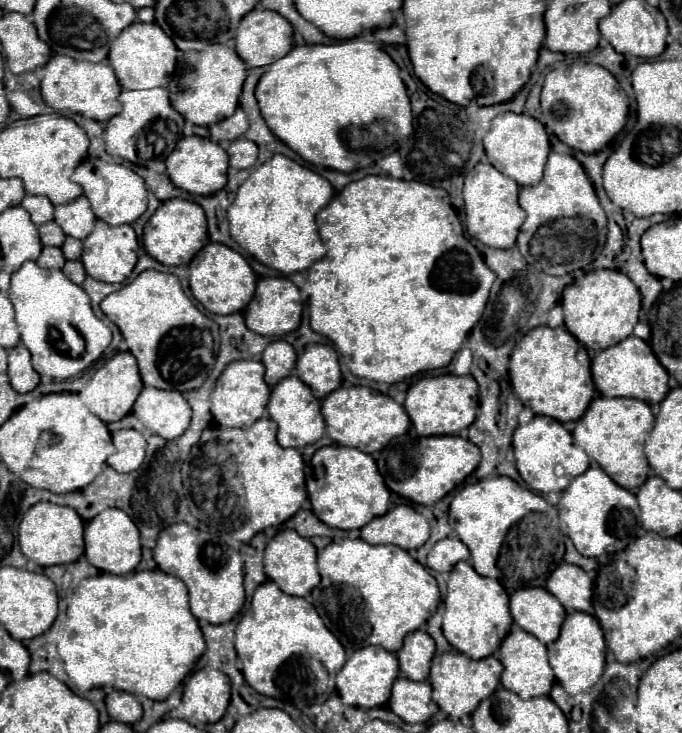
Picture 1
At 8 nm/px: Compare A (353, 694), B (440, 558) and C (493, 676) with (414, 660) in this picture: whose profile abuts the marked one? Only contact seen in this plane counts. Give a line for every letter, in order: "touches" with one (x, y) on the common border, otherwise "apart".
A: touches (398, 663)
B: apart
C: touches (431, 664)

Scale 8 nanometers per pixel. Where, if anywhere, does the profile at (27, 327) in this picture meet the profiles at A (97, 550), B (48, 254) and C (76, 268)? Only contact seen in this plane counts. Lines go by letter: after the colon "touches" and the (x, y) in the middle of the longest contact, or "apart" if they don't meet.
A: apart
B: touches (47, 267)
C: touches (67, 277)

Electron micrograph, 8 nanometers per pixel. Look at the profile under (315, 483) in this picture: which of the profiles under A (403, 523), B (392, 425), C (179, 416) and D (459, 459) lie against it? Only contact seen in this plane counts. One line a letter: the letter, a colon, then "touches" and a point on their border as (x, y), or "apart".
A: touches (373, 517)
B: touches (354, 447)
C: apart
D: touches (381, 475)

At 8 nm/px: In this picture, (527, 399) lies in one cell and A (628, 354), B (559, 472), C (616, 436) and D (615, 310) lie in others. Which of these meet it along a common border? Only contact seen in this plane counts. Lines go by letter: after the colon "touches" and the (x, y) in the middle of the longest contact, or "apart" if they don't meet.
A: touches (590, 374)
B: touches (549, 417)
C: touches (587, 407)
D: touches (577, 339)

